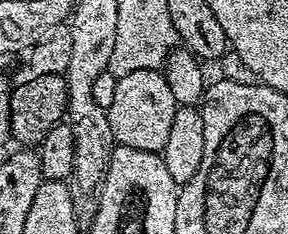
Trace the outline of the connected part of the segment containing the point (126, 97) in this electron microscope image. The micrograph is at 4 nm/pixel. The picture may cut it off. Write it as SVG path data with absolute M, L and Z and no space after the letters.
M134 70L134 74L119 77L114 86L114 102L107 108L110 130L114 130L117 145L163 153L177 107L163 71Z

